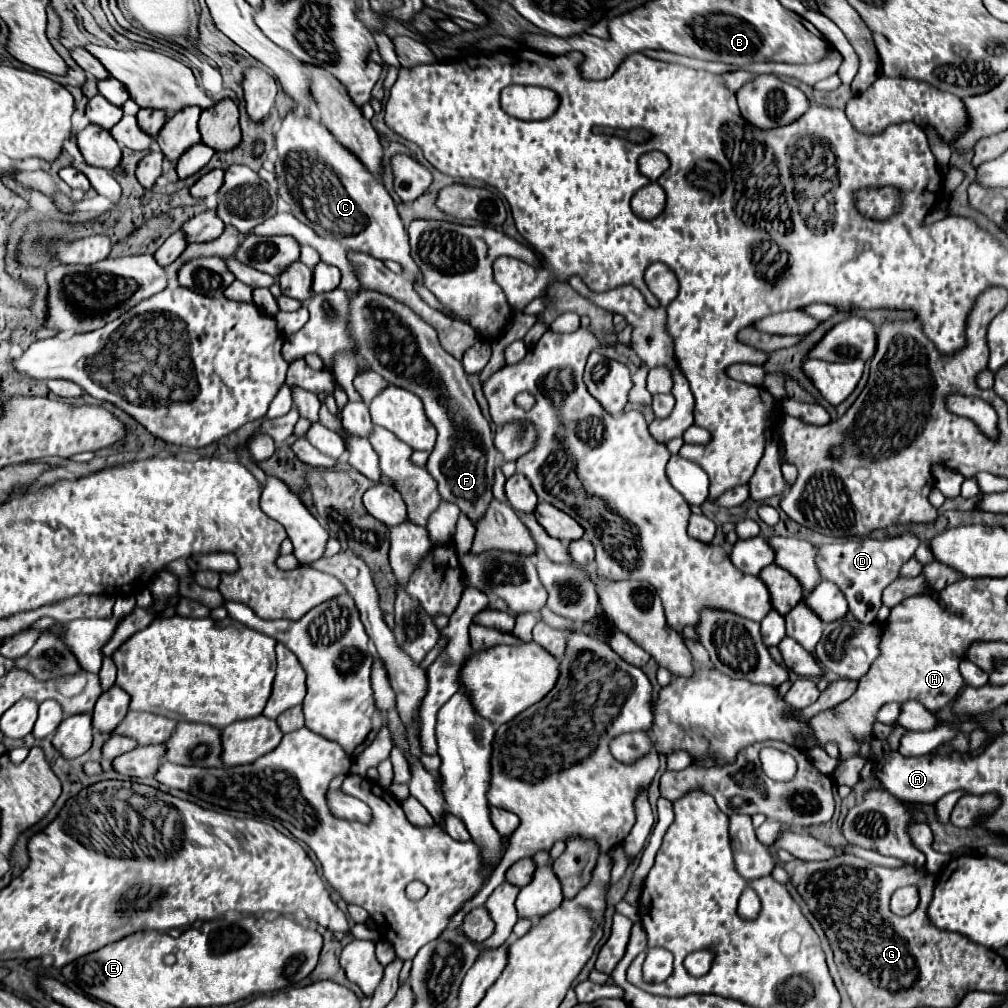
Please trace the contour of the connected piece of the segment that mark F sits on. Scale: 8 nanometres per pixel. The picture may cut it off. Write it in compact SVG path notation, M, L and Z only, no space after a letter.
M359 289L357 295L351 297L351 331L355 331L355 339L359 339L359 355L367 359L369 367L373 371L379 371L383 379L387 379L391 385L403 387L423 401L423 409L431 425L437 429L437 443L427 459L425 469L431 477L435 477L441 501L455 503L471 523L477 523L479 517L487 511L489 503L493 501L493 473L495 465L499 463L499 453L493 445L493 433L489 427L489 421L481 415L481 409L475 401L473 387L467 381L467 375L463 371L463 365L447 355L447 351L441 347L435 329L419 319L411 311L411 307L399 303L397 299L389 299L389 295L371 291L371 289Z

